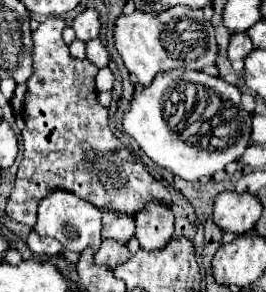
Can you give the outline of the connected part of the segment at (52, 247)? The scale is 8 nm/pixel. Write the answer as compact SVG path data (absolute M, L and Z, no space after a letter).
M31 229L29 237L27 237L27 245L33 253L47 253L47 255L57 255L63 251L63 245L59 245L57 241L49 239L49 237L39 237L35 229Z

